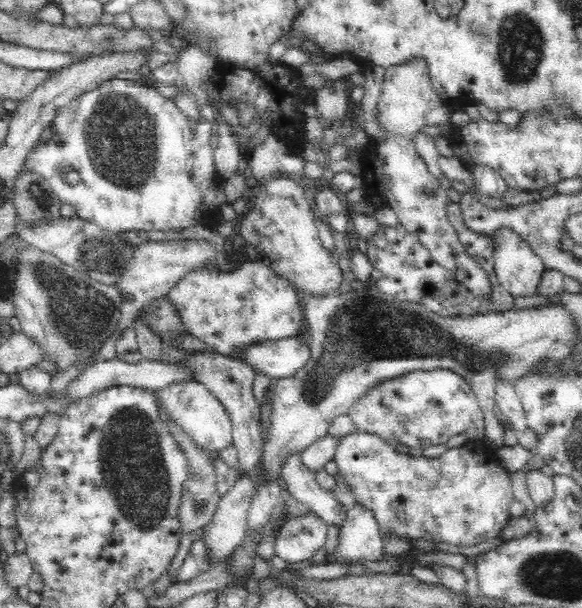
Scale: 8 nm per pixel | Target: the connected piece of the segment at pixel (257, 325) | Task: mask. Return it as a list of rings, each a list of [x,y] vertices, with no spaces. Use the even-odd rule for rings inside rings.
[[[245,261],[237,265],[233,272],[221,271],[215,262],[196,266],[186,272],[172,290],[164,297],[174,307],[174,313],[180,319],[182,329],[203,342],[205,346],[223,355],[235,356],[250,343],[260,339],[282,339],[298,335],[303,316],[303,301],[296,295],[296,289],[288,281],[259,261]]]

